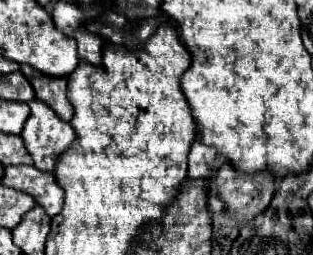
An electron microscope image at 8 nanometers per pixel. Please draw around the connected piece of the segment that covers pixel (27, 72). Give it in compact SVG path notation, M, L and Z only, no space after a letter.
M20 66L20 72L30 80L36 98L46 102L62 120L70 120L74 114L72 104L68 102L68 82L66 78L54 78L54 76L46 76L30 66Z

